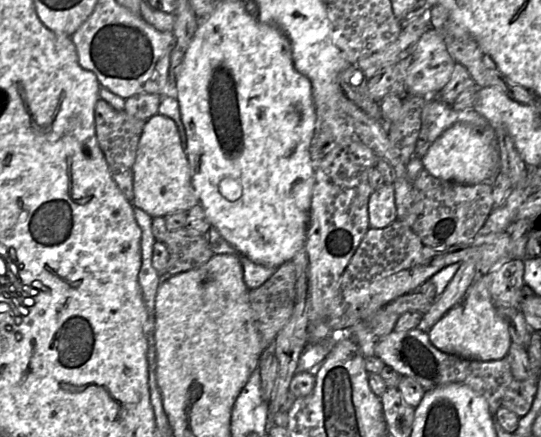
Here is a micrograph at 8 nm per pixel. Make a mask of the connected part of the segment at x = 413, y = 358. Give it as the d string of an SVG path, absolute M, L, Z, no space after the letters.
M419 328L409 331L392 331L382 337L375 345L375 355L385 365L418 382L426 391L436 387L460 383L469 386L484 397L489 405L489 411L494 417L502 407L503 396L514 380L509 358L491 361L471 360L457 355L444 353L430 341L426 332Z

